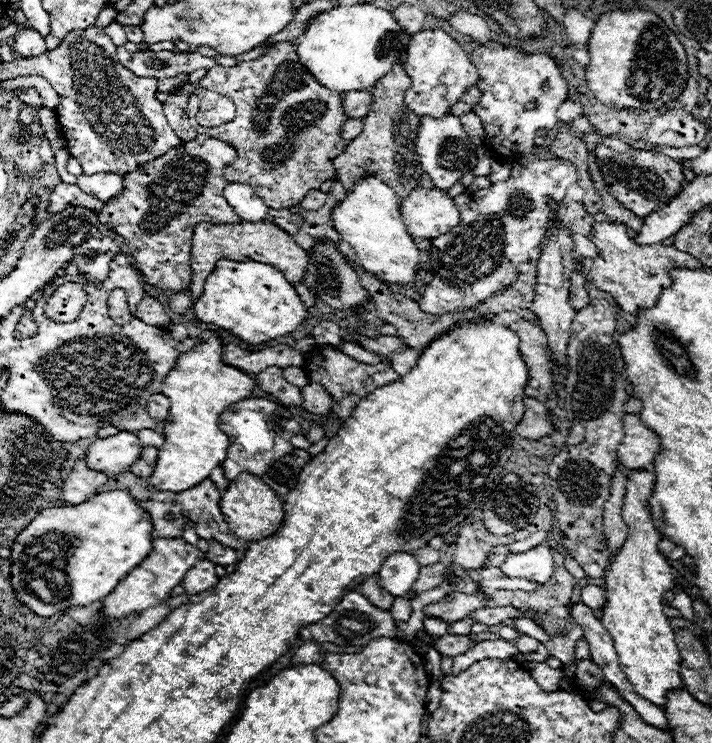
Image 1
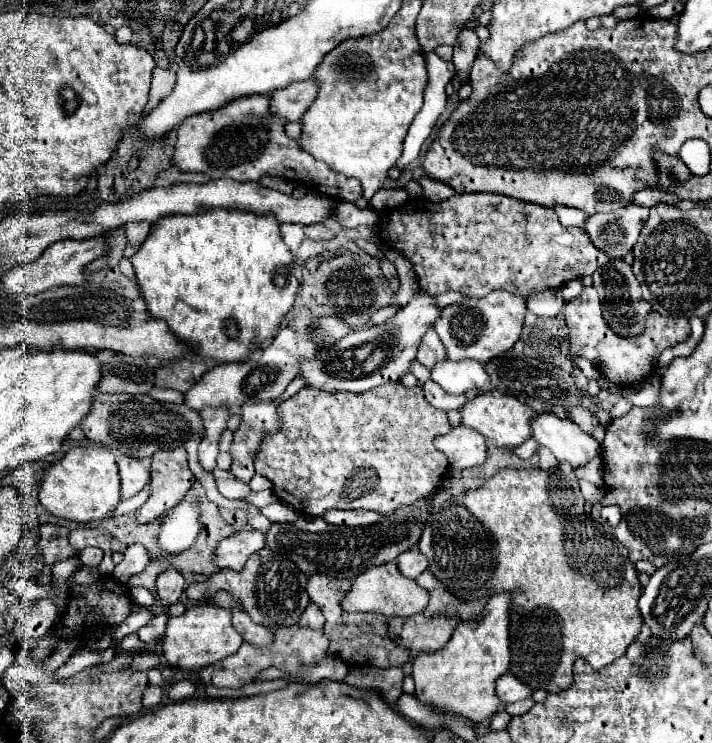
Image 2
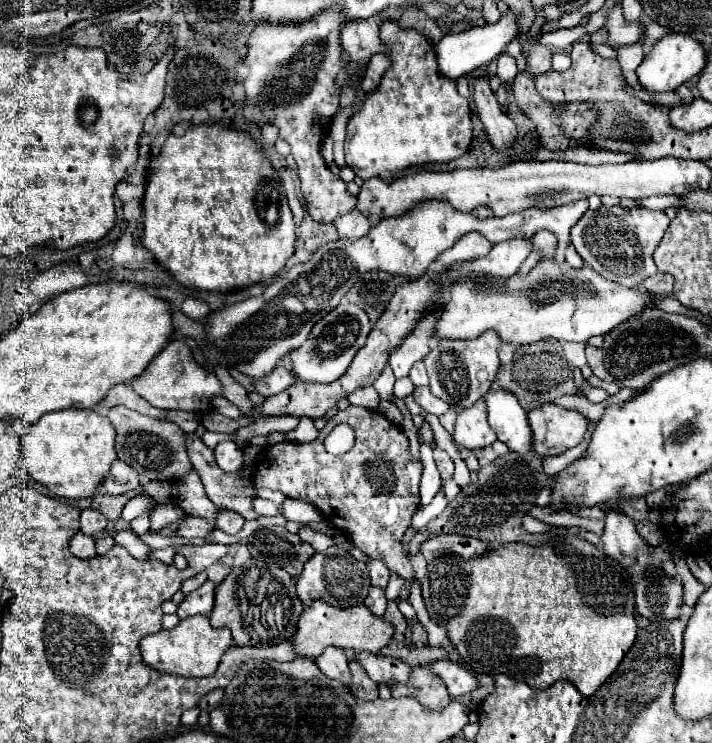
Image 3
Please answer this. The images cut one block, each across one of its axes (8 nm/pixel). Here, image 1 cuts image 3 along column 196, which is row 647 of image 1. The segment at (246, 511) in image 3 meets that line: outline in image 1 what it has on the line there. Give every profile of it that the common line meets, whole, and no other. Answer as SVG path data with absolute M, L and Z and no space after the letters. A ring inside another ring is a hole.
M444 634L440 640L434 640L434 646L436 646L436 650L442 656L458 656L458 654L464 654L474 644L476 642L470 640L468 636L454 636L454 634Z

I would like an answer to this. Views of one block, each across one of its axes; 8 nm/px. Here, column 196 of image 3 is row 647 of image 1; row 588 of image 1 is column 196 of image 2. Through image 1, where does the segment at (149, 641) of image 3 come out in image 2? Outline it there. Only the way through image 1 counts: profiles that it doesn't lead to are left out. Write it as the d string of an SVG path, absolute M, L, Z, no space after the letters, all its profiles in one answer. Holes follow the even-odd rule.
M198 604L188 608L178 618L168 618L166 640L162 644L164 658L170 666L194 672L218 660L224 660L226 656L236 654L240 646L242 646L242 636L232 626L232 610L214 604Z

